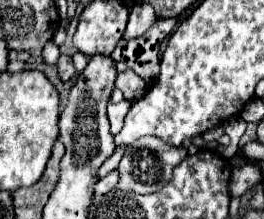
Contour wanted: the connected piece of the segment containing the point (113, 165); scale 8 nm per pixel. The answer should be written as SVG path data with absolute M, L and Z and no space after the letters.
M118 146L113 155L107 159L100 169L98 170L98 180L106 176L110 171L113 171L118 167L118 164L125 153L126 148L124 146Z

